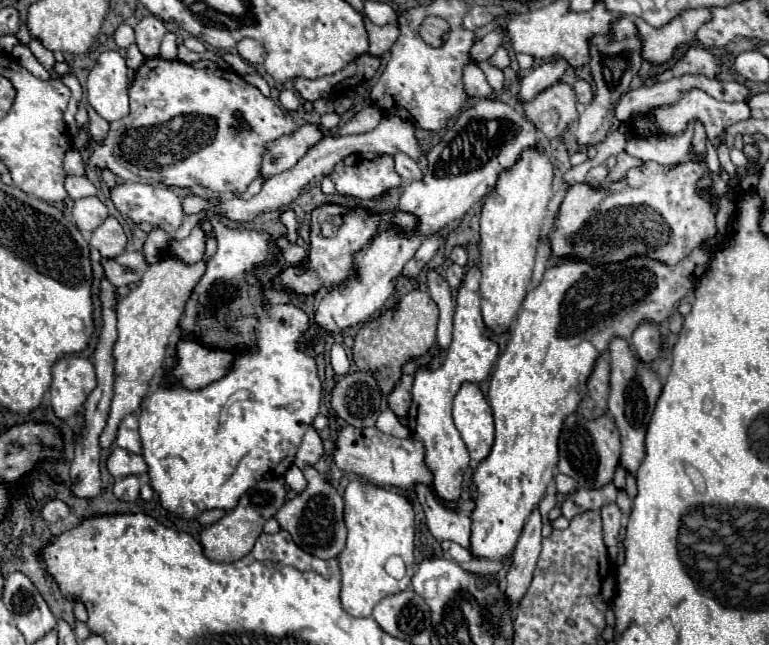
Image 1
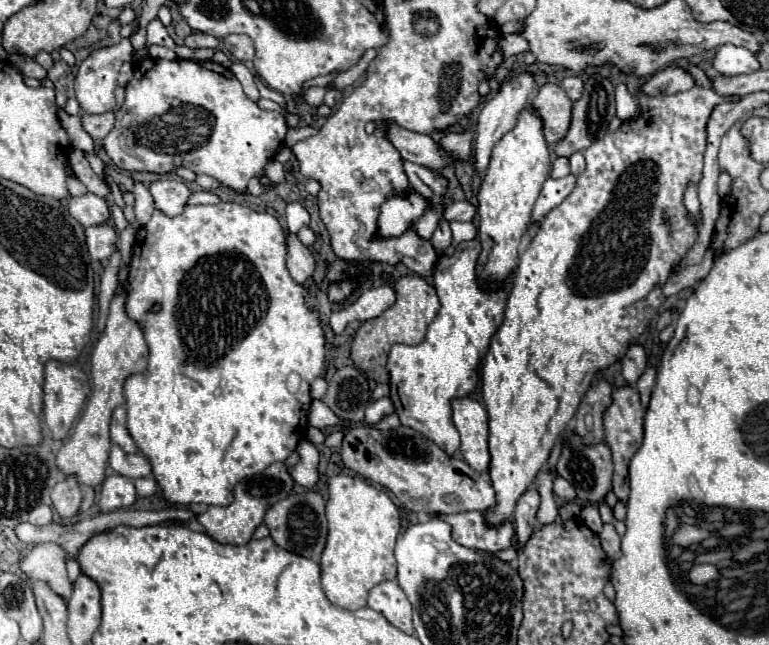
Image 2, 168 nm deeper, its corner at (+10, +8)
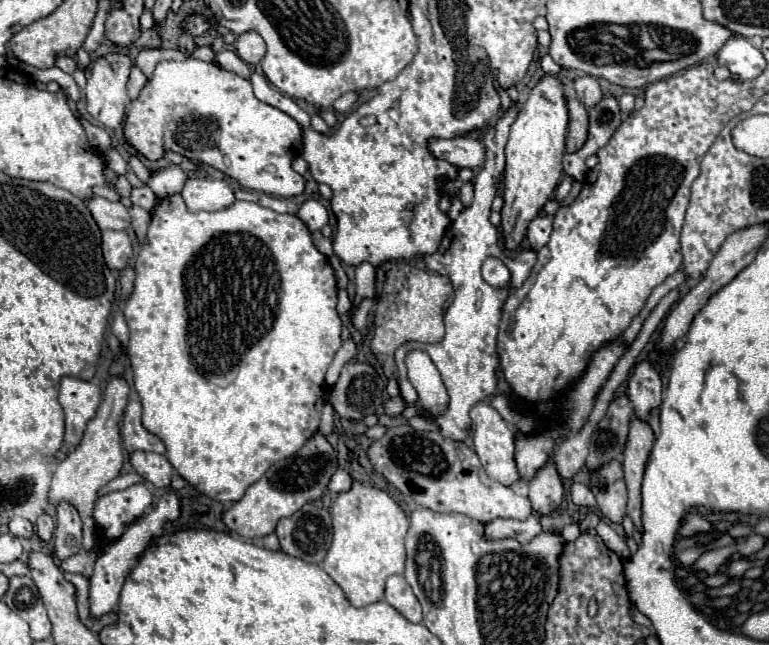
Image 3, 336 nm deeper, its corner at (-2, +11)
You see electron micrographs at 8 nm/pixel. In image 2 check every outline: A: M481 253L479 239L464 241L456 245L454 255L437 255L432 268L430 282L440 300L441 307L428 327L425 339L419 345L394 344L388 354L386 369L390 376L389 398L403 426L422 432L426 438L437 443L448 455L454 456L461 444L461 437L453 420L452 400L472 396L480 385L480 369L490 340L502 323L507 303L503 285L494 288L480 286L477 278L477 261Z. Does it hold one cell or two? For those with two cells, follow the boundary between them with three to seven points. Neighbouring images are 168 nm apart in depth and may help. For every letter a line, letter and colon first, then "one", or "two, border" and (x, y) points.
A: one

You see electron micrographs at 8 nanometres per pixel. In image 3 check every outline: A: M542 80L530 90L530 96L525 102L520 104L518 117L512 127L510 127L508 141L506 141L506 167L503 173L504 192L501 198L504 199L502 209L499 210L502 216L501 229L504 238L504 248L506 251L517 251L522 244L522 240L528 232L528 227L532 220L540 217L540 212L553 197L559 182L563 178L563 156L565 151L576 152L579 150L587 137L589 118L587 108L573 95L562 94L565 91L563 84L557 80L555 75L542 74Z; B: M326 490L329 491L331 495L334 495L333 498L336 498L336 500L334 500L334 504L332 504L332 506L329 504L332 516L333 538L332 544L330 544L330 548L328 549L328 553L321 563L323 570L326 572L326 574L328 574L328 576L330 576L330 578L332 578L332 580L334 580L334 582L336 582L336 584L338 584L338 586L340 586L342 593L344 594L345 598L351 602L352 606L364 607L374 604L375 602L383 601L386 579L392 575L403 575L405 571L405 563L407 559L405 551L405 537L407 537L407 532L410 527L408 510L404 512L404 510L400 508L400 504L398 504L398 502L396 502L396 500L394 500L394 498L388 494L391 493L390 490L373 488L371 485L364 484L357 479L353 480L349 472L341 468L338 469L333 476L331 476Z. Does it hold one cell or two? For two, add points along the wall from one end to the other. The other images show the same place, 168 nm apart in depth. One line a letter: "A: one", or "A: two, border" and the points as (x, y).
A: two, border (567, 95), (565, 97), (568, 114), (564, 140), (565, 150)
B: two, border (353, 480), (344, 491), (333, 494)

